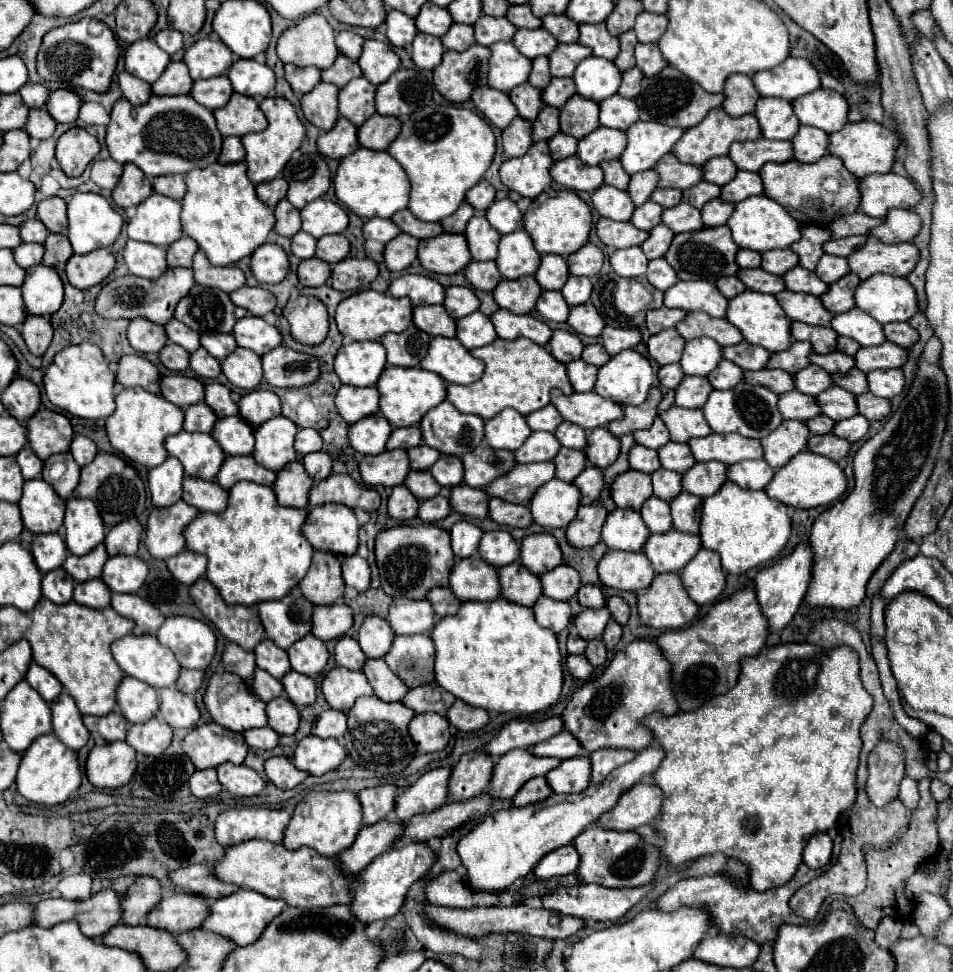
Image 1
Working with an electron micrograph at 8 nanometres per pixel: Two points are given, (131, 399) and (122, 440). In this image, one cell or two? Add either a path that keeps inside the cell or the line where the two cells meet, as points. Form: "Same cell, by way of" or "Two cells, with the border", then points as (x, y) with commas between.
Same cell, by way of (123, 438)

